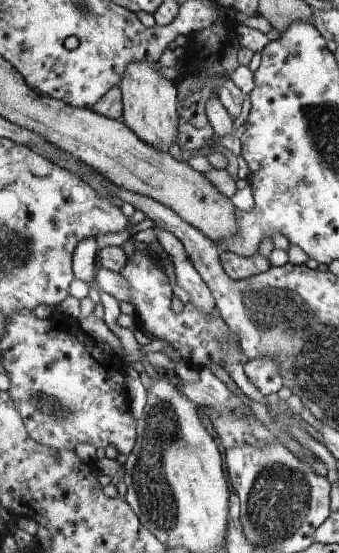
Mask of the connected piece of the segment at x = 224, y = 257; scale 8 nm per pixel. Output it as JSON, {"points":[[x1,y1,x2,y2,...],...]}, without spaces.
{"points":[[220,250,219,260,226,275,234,281,264,273,271,268,270,260,258,252,250,257,242,257,226,250]]}

